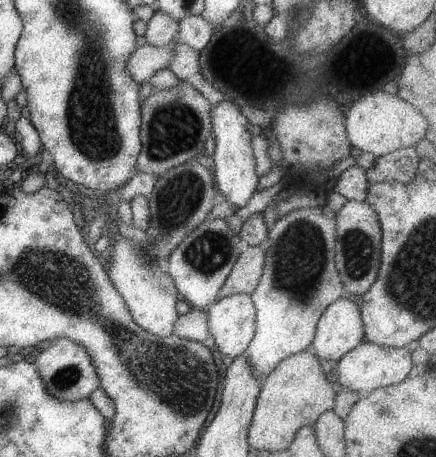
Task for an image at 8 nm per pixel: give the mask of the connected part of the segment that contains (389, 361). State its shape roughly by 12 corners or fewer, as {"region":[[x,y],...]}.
{"region":[[361,341],[337,361],[345,389],[366,395],[400,383],[412,367],[404,347]]}

